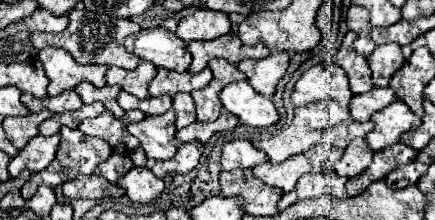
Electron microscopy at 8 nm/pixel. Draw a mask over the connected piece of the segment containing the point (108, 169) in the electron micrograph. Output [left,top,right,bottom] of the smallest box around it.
[98,152,132,182]

